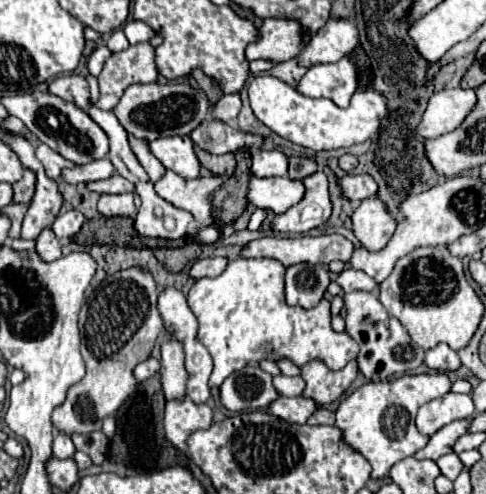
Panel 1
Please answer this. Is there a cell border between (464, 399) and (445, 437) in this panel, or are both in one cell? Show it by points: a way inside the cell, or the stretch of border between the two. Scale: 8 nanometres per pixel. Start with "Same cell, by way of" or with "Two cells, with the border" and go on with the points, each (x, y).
Two cells, with the border (430, 437), (440, 428), (446, 426), (446, 424), (450, 424), (450, 422), (471, 419)

